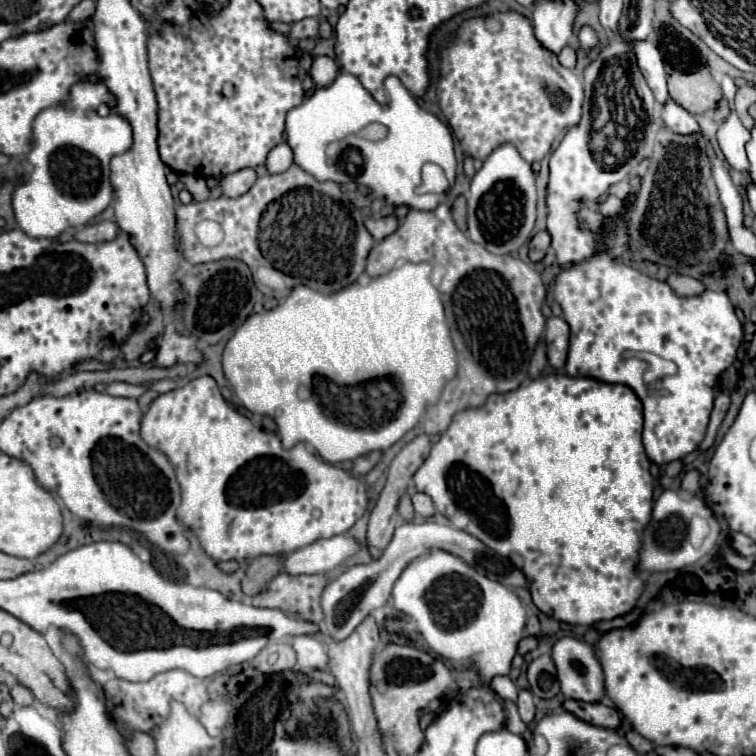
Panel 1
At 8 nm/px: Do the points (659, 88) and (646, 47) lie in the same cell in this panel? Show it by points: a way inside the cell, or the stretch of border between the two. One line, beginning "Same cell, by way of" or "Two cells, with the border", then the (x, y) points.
Same cell, by way of (651, 68)

